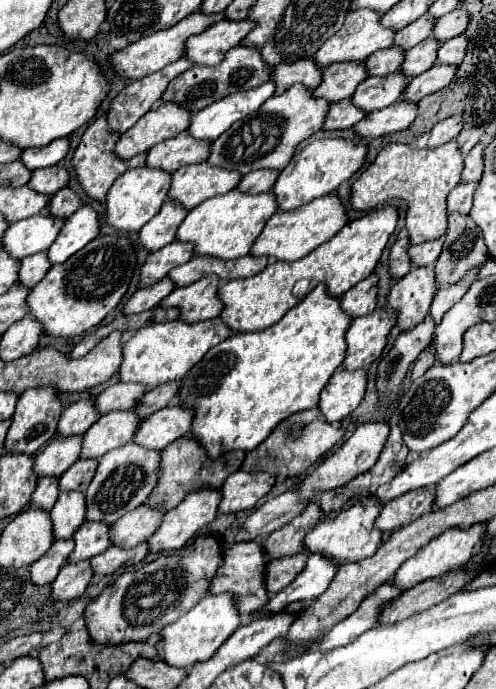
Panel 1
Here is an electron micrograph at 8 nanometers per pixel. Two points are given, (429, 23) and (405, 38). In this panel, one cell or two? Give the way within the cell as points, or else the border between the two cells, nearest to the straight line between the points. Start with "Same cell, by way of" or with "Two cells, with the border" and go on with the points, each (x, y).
Same cell, by way of (418, 35)

